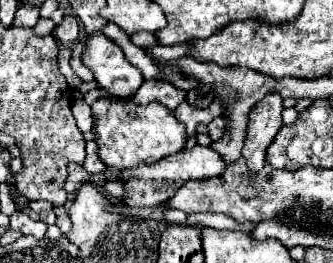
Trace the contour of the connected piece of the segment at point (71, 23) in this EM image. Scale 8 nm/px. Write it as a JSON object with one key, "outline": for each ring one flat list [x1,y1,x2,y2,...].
{"outline":[[65,16,63,22,59,26,55,26,53,36,61,42,61,44,71,44,77,40,79,36,79,24,75,20,75,16]]}

